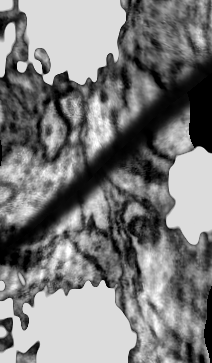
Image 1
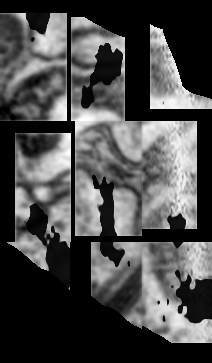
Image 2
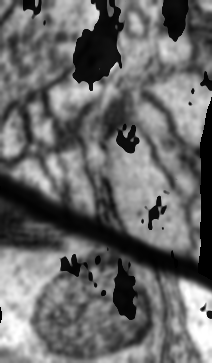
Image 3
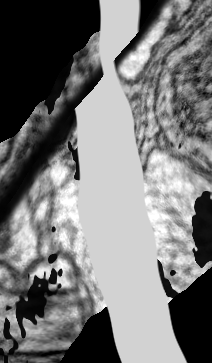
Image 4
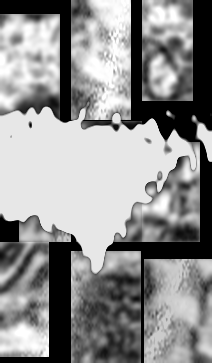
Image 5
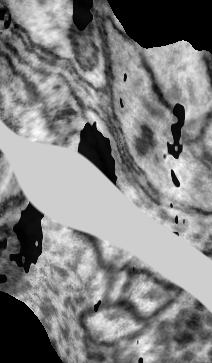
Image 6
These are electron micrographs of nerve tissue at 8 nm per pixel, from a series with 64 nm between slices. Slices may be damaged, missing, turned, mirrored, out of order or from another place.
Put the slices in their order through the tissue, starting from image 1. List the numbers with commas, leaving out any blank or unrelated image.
1, 6, 3, 5, 4, 2

